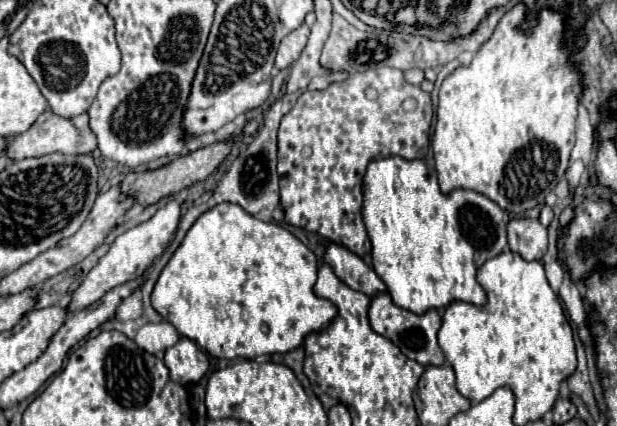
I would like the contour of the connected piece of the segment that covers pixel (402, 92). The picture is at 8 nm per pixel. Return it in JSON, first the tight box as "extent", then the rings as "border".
{"extent":[278,68,430,256],"border":[[[396,68],[368,70],[344,82],[330,84],[330,88],[322,92],[304,92],[278,128],[278,176],[284,220],[292,226],[316,232],[330,242],[342,244],[358,256],[368,254],[370,240],[362,222],[362,178],[366,166],[370,160],[388,156],[402,156],[406,160],[424,158],[430,142],[430,124],[430,94],[420,86],[408,84],[402,70]]]}

